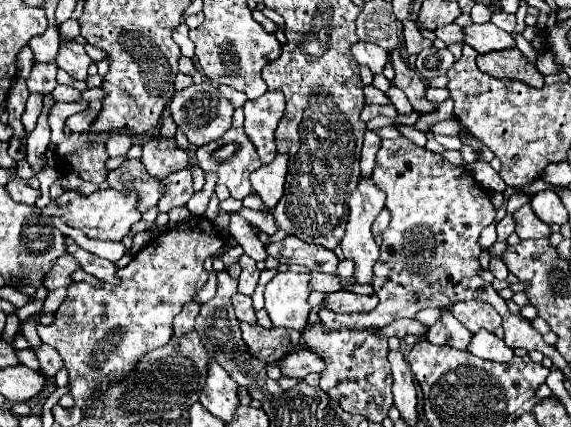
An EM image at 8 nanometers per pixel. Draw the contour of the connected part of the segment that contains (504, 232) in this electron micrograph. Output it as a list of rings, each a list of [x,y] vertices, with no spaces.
[[[507,213],[497,225],[497,241],[507,239],[513,231],[515,231],[515,217],[513,217],[513,213]]]

